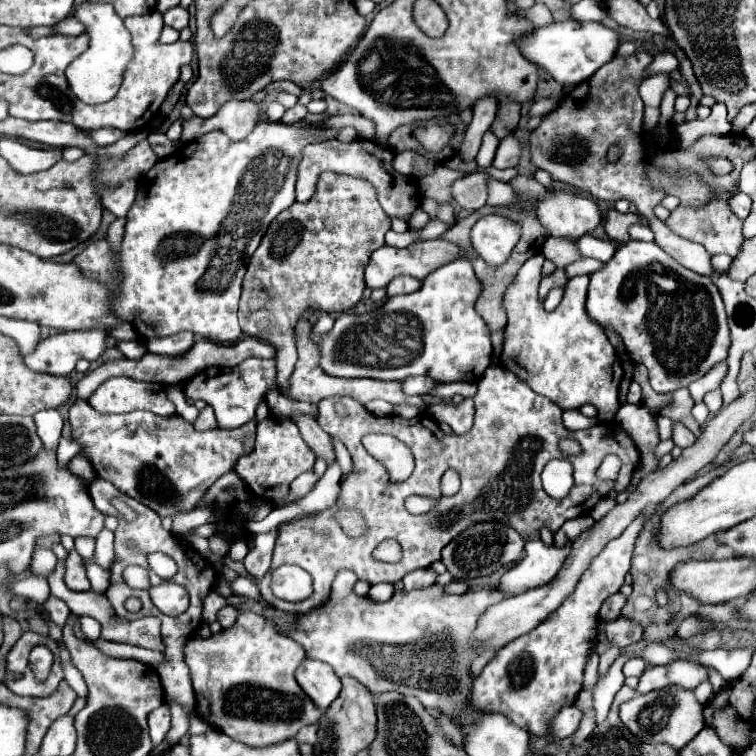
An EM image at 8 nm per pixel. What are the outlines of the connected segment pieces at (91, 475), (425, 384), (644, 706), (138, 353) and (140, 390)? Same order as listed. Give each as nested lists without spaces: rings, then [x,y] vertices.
[[[77,455],[77,457],[73,457],[71,463],[69,463],[69,469],[71,469],[77,477],[85,479],[87,483],[91,483],[91,481],[95,479],[95,471],[93,471],[93,467],[89,465],[89,459],[87,459],[85,455]]]
[[[407,377],[403,379],[401,385],[403,385],[403,393],[407,395],[427,395],[433,389],[435,381],[431,381],[429,377]]]
[[[675,685],[647,695],[637,695],[631,701],[623,703],[621,721],[637,739],[649,741],[649,743],[665,743],[675,751],[683,749],[705,727],[703,705],[695,699],[693,691],[675,687]]]
[[[121,341],[121,343],[117,343],[117,347],[121,349],[121,353],[127,359],[133,359],[133,361],[141,359],[147,353],[147,349],[143,349],[143,345],[139,345],[137,341]]]
[[[131,377],[107,379],[87,403],[99,413],[131,413],[137,409],[151,411],[159,417],[171,417],[175,413],[175,405],[157,383],[135,381]]]

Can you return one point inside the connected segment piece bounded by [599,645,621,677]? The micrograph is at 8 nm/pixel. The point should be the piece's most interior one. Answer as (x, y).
(612, 653)

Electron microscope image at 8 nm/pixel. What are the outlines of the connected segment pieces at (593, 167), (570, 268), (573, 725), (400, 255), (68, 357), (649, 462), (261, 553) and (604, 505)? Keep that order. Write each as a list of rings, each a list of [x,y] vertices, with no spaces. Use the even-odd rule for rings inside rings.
[[[639,47],[633,55],[617,55],[609,65],[601,67],[593,77],[585,79],[573,87],[561,103],[543,115],[537,129],[529,135],[531,163],[537,169],[545,169],[555,181],[573,185],[581,191],[591,193],[595,199],[603,201],[631,201],[641,217],[649,221],[651,231],[655,233],[655,243],[669,253],[683,267],[715,277],[717,271],[711,267],[709,253],[703,245],[687,241],[675,235],[663,221],[653,215],[653,209],[663,201],[665,191],[653,189],[649,177],[645,177],[645,147],[643,147],[643,101],[639,97],[639,85],[649,77],[647,67],[653,61],[653,55]],[[631,85],[631,89],[629,89]],[[609,145],[621,149],[617,161],[607,159]]]
[[[579,259],[579,261],[571,263],[571,265],[567,265],[565,271],[567,271],[567,277],[575,277],[575,275],[581,275],[581,273],[591,275],[601,267],[603,267],[603,263],[597,261],[597,259]]]
[[[575,705],[563,707],[563,709],[561,709],[561,713],[551,721],[553,737],[557,737],[557,739],[571,737],[571,735],[579,729],[581,717],[583,717],[583,713],[581,713],[581,709],[577,709]]]
[[[429,239],[429,241],[415,241],[411,243],[409,247],[405,249],[395,249],[395,247],[379,247],[373,255],[371,255],[371,261],[365,269],[365,281],[367,281],[367,287],[373,291],[373,289],[383,289],[389,285],[389,281],[393,281],[393,277],[401,277],[401,275],[411,275],[419,281],[423,281],[431,271],[439,269],[441,265],[447,265],[449,261],[455,261],[455,259],[461,259],[461,251],[457,245],[449,243],[449,241],[443,241],[443,239]]]
[[[101,329],[67,331],[47,337],[23,361],[29,369],[47,375],[69,375],[77,359],[97,361],[107,349],[107,333]]]
[[[626,403],[620,406],[615,419],[621,423],[625,431],[629,431],[629,435],[641,451],[641,471],[635,473],[631,485],[627,487],[627,491],[633,491],[639,485],[639,481],[645,475],[657,471],[659,465],[659,459],[655,457],[655,447],[659,443],[659,431],[655,425],[657,415],[642,406]]]
[[[271,529],[269,533],[259,533],[255,537],[255,547],[247,553],[245,557],[245,569],[249,575],[253,575],[255,579],[261,579],[269,567],[271,567],[271,555],[273,555],[273,547],[277,541],[279,529]]]
[[[606,496],[602,498],[597,505],[593,508],[591,512],[591,517],[595,521],[599,521],[602,519],[613,507],[617,505],[617,501],[615,498]]]

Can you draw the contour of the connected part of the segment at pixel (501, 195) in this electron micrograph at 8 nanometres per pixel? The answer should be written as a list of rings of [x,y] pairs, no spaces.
[[[491,179],[489,181],[489,199],[487,205],[491,207],[513,207],[517,205],[519,197],[515,193],[515,189],[511,187],[511,183],[501,183]]]

